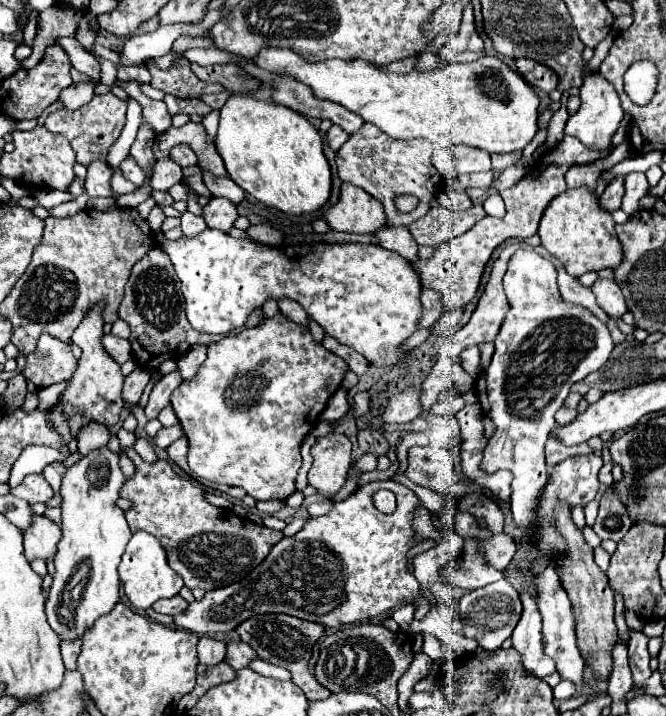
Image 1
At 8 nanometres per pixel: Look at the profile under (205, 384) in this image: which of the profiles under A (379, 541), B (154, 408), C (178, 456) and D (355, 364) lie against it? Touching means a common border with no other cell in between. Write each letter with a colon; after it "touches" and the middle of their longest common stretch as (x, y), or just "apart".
A: apart
B: touches (173, 391)
C: touches (186, 455)
D: touches (336, 354)

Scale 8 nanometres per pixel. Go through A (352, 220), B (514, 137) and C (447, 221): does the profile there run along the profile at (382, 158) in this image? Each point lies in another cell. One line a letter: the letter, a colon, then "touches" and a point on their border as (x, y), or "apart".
A: touches (371, 195)
B: touches (392, 136)
C: touches (422, 216)

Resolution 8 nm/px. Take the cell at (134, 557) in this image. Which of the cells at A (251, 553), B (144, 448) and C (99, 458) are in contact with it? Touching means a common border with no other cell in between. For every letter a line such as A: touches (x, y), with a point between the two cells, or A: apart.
A: touches (165, 552)
B: apart
C: touches (120, 561)

